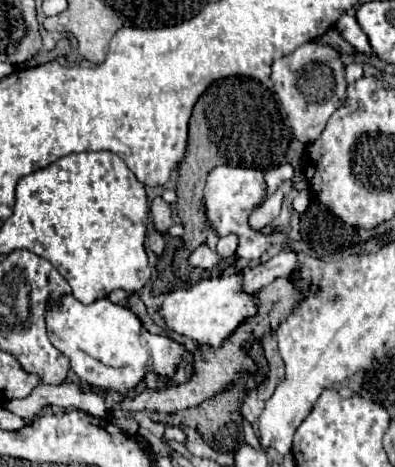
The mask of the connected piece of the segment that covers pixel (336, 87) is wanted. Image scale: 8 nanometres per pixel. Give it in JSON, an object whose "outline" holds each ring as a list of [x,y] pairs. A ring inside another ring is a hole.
{"outline":[[[305,43],[297,47],[291,55],[285,55],[273,63],[271,79],[275,83],[275,93],[287,113],[289,127],[293,135],[301,143],[313,143],[321,131],[325,129],[329,117],[345,103],[347,97],[347,79],[345,65],[341,55],[329,47],[319,43]]]}

